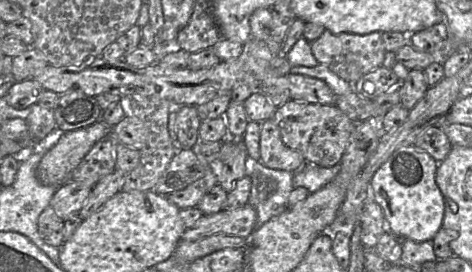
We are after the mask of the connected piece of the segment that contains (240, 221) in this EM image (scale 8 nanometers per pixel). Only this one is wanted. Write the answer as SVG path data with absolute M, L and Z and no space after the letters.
M246 204L232 211L221 210L215 214L202 216L191 228L186 229L181 241L196 241L217 234L249 238L257 228L255 209Z

